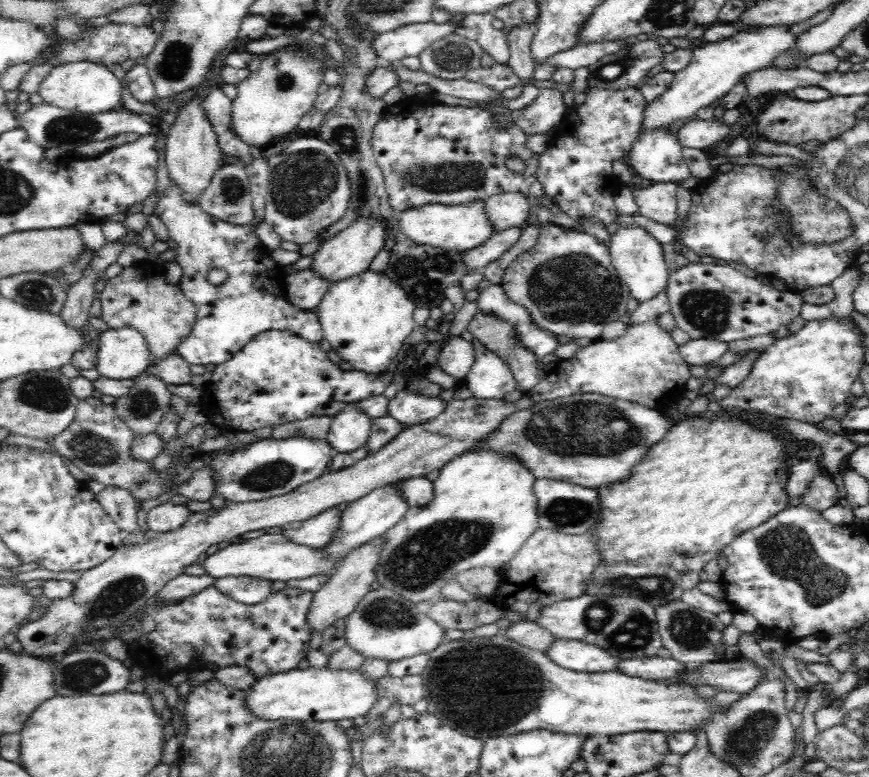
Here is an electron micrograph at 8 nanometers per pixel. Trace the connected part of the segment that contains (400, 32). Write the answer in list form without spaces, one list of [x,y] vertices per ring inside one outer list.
[[[414,23],[400,26],[377,34],[371,44],[380,63],[400,62],[406,56],[419,56],[420,52],[432,42],[436,42],[446,35],[455,33],[457,24],[452,23]]]

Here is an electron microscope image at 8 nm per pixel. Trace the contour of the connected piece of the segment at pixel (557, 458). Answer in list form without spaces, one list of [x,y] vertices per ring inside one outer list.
[[[578,393],[556,400],[544,400],[527,409],[514,411],[495,431],[472,449],[492,448],[518,456],[519,460],[535,473],[536,479],[560,480],[597,490],[628,480],[628,475],[634,471],[639,460],[651,450],[651,446],[664,438],[669,428],[670,420],[664,418],[660,411],[650,410],[647,405],[602,396],[600,393]]]

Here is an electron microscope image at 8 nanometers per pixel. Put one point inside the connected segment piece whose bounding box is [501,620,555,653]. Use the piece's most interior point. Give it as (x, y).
(524, 632)

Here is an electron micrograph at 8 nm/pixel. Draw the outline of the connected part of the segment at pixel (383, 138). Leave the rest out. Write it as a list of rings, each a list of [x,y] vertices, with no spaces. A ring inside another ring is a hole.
[[[396,103],[380,116],[372,132],[372,154],[382,169],[390,207],[400,212],[421,208],[426,204],[460,205],[469,201],[484,201],[502,192],[519,192],[529,195],[530,185],[536,180],[539,154],[527,147],[527,136],[514,121],[506,128],[494,126],[490,111],[482,107],[462,108],[444,106],[440,112],[402,112],[402,104]],[[508,157],[518,157],[526,163],[524,172],[512,172],[505,165]]]

